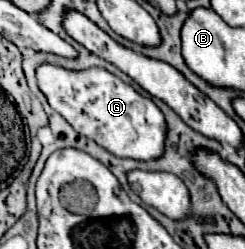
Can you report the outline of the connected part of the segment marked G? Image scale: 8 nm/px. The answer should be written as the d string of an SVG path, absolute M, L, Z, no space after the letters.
M42 62L36 68L36 78L48 104L64 116L78 134L92 138L108 152L134 160L154 160L164 154L166 122L160 108L112 72L104 68L66 70L62 66Z

